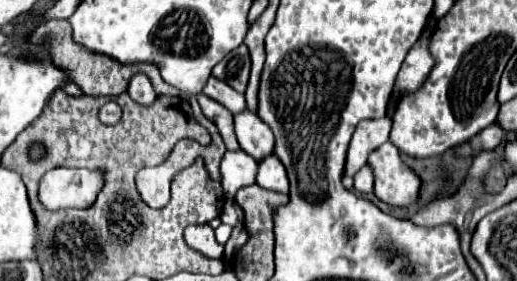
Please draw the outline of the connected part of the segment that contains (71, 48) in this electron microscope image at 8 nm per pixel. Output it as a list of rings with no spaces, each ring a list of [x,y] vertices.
[[[55,19],[55,21],[41,25],[41,29],[34,31],[29,40],[37,44],[47,40],[51,57],[55,57],[55,61],[59,61],[59,65],[63,65],[63,69],[71,69],[71,75],[75,75],[75,85],[79,85],[85,91],[85,95],[94,97],[117,96],[129,87],[131,77],[137,73],[143,73],[149,77],[157,95],[167,95],[167,93],[177,95],[175,89],[171,89],[171,85],[167,85],[161,79],[159,69],[155,69],[155,65],[119,65],[115,61],[107,61],[107,57],[91,57],[85,49],[75,49],[75,43],[71,41],[71,27],[63,19]]]

